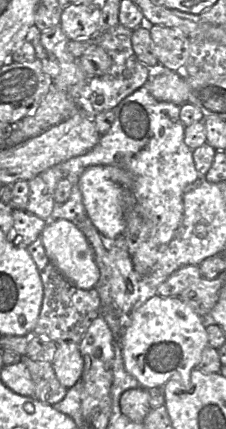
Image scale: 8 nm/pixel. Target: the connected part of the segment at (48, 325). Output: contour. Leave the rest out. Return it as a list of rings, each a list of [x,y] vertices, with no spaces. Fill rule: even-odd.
[[[40,237],[30,244],[27,251],[33,258],[43,283],[43,302],[32,335],[45,335],[56,343],[71,341],[79,343],[92,321],[101,314],[101,300],[93,289],[80,289],[69,282],[46,254]]]

